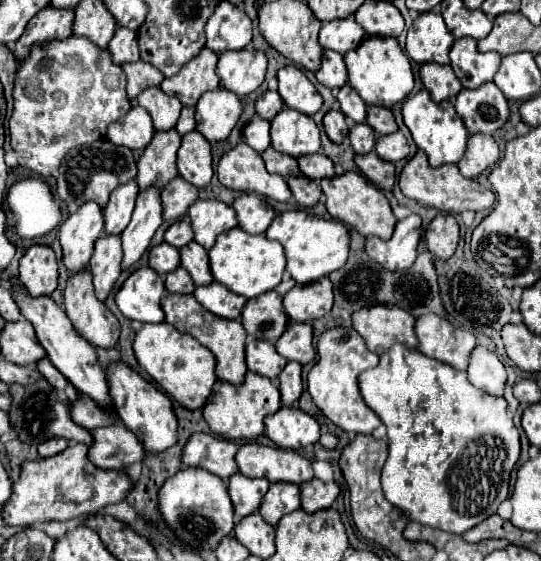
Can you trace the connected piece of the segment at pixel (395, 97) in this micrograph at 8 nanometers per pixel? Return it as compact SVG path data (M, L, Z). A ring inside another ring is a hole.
M366 37L360 47L348 51L344 55L344 63L348 67L348 81L364 99L366 105L392 107L402 101L414 87L414 75L408 57L402 53L400 45L392 37Z

